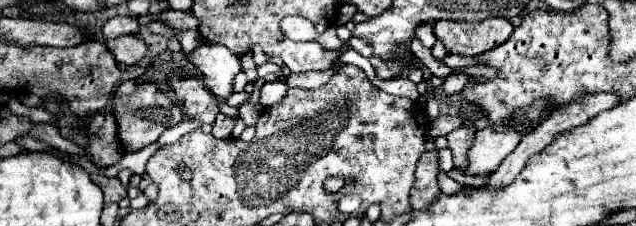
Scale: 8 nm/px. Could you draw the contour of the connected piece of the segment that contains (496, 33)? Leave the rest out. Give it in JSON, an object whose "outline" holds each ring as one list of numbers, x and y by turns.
{"outline":[[487,19,479,23,435,21,433,31,447,53,475,57,505,43,513,33,513,25,507,19]]}

